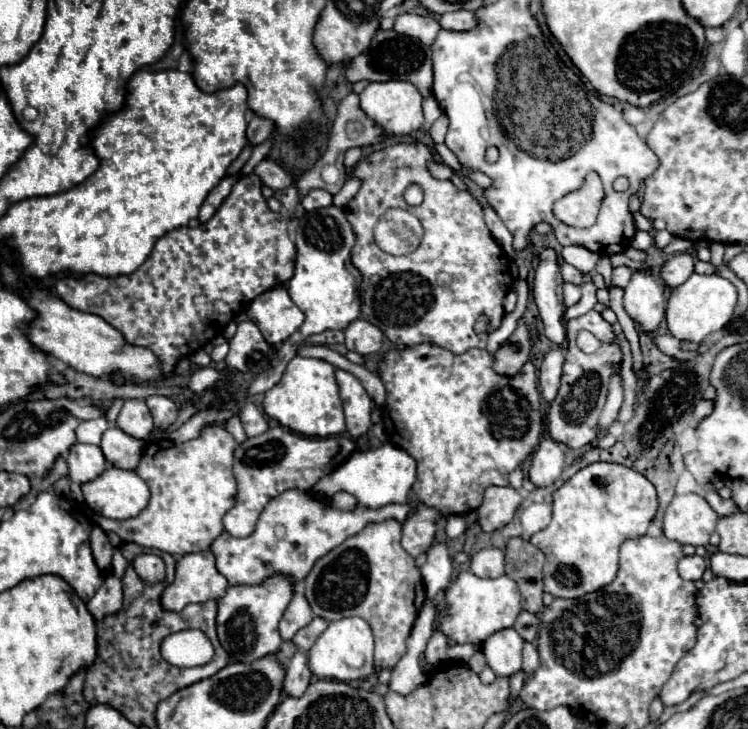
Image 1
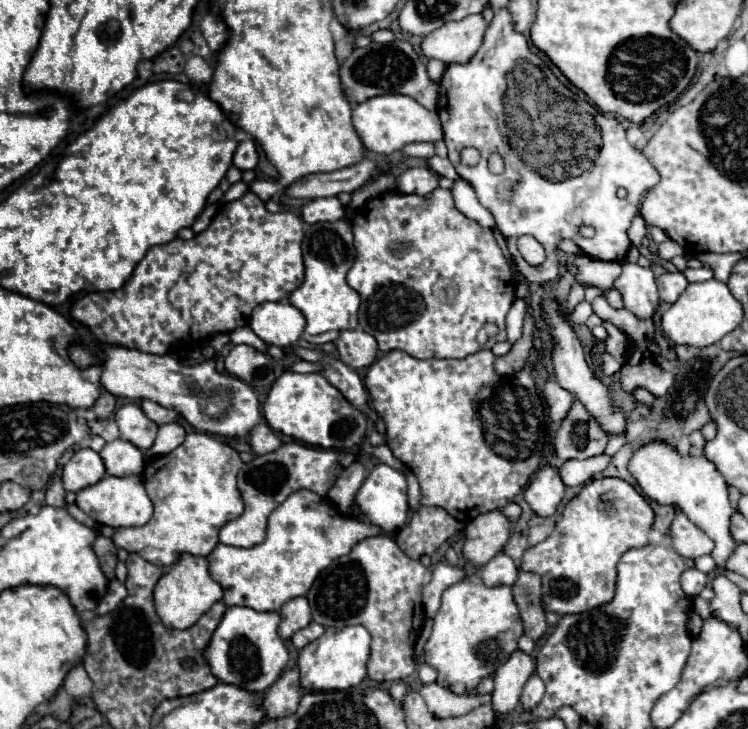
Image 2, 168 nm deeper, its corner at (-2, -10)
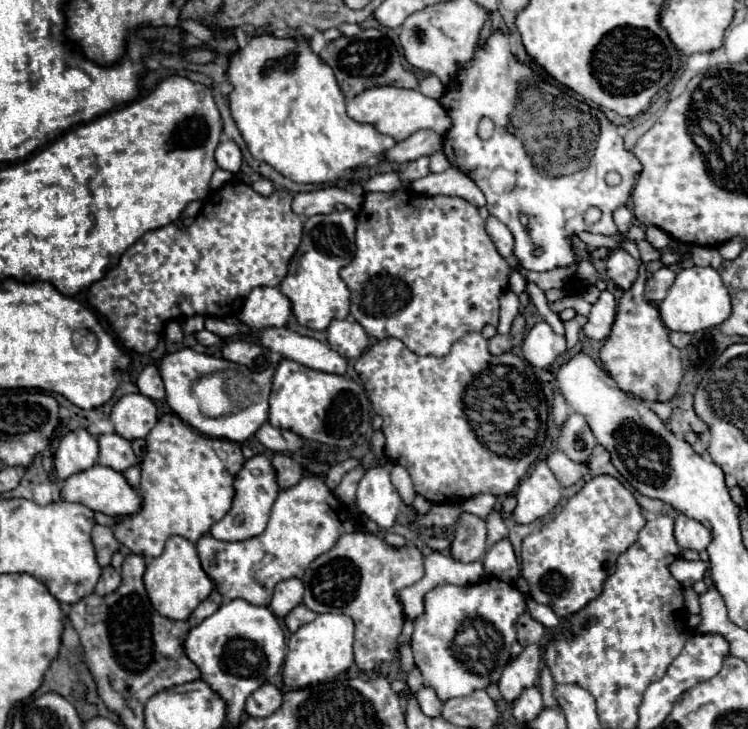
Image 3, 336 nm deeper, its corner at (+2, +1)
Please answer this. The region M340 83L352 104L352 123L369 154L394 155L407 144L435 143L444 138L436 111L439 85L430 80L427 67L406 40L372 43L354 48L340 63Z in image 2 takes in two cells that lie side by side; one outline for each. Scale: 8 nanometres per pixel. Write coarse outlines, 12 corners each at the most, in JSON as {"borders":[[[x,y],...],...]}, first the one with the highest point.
{"borders":[[[406,40],[354,48],[340,63],[352,107],[384,94],[436,110],[439,85]],[[409,96],[352,107],[369,154],[444,138],[439,115]]]}

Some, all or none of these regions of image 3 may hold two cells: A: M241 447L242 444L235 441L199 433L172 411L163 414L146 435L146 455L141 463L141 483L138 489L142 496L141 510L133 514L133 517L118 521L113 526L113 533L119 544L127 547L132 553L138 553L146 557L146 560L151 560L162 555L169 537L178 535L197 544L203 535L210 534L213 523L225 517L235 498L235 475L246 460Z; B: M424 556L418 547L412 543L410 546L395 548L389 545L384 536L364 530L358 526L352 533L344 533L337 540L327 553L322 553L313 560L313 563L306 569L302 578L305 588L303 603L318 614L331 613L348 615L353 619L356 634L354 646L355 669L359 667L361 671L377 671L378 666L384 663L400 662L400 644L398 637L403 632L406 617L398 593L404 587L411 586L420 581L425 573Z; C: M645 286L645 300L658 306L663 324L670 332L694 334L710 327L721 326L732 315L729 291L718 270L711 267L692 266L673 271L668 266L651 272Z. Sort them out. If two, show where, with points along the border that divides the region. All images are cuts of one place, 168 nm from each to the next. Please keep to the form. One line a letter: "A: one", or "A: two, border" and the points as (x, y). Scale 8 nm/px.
A: one
B: one
C: two, border (677, 273), (665, 296), (657, 305)

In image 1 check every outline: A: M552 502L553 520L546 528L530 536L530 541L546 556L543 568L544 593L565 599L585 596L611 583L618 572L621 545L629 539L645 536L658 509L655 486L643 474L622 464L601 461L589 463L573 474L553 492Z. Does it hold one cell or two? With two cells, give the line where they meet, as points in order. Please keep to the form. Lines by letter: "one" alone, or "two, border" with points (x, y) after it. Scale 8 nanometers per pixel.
A: one

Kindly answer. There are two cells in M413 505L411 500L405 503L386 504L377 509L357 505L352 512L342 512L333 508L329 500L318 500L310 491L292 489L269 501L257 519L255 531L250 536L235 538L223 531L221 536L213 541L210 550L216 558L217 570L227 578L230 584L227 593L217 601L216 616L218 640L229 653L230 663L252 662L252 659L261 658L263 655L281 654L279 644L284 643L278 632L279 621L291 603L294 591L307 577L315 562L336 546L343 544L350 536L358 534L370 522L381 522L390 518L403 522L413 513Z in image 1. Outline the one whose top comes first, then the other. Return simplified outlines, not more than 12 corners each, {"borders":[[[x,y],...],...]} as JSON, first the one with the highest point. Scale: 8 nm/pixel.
{"borders":[[[310,491],[269,501],[250,536],[211,544],[230,585],[301,584],[370,522],[413,502],[336,510]],[[281,572],[229,585],[216,631],[230,663],[281,654],[297,588]]]}

